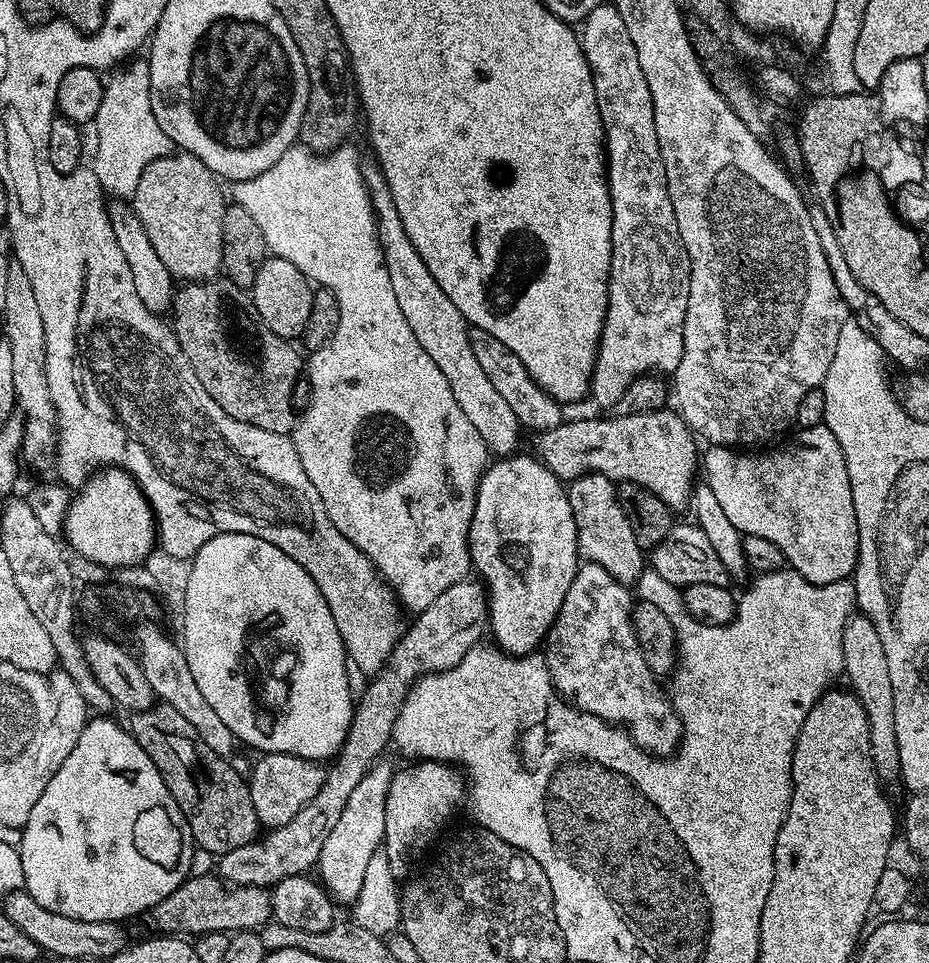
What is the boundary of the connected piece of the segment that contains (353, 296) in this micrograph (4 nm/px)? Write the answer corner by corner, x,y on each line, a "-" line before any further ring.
345,142
336,145
327,154
317,154
310,148
303,146
293,146
270,166
270,170
262,170
249,180
238,180
231,185
231,199
242,210
247,210
258,222
258,230
262,230
265,249
271,255
278,258
286,258
286,262
294,262
298,270
309,280
315,282
319,287
329,288
338,298
338,310
340,311
340,321
338,330
323,348
315,349
312,356
306,360
306,380
312,387
312,405
297,419
294,431
290,439
292,445
298,450
298,458
302,462
302,470
306,470
306,478
314,482
314,490
318,490
322,498
322,506
326,506
326,514
330,514
330,522
338,526
338,530
358,550
370,558
370,562
376,567
376,571
384,577
389,588
396,593
397,600
409,613
415,614
421,612
438,594
450,590
457,582
465,579
472,568
472,559
468,553
468,535
470,534
470,522
474,518
474,502
476,501
476,488
480,485
480,475
483,474
486,465
490,460
490,453
482,442
478,430
474,430
474,425
470,423
470,418
462,414
462,406
454,399
454,394
450,391
450,382
446,382
446,374
438,370
438,366
418,346
418,338
414,338
414,330
410,330
410,322
398,310
398,298
394,298
394,290
390,286
390,274
384,265
384,255
380,249
380,239
376,233
376,215
372,209
372,197
364,184
362,170
360,169
362,157
356,153
356,148
352,142

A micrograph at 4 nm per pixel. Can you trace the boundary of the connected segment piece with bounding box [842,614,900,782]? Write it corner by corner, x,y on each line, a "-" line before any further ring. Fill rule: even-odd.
853,614
849,616
846,626
842,630
842,660
844,662
843,679
848,679
847,687
853,696
862,702
866,710
866,718
870,726
870,750
874,758
874,766
878,778
882,782
894,782
900,780
900,744
896,741
896,731
894,730
894,686
890,686
890,669
886,663
886,649
882,647
882,638
878,638
878,630
874,630
874,622
863,614

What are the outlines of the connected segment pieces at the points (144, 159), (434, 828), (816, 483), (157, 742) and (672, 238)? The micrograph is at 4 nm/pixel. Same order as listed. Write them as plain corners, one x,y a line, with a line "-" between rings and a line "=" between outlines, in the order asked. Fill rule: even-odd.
132,58
107,77
102,94
102,106
94,121
96,128
96,164
94,171
101,188
112,198
130,198
136,192
142,170
158,158
169,155
174,145
166,130
158,126
150,102
148,62
=
422,760
409,765
401,772
400,769
393,771
384,807
386,826
382,848
388,853
388,861
397,878
403,877
404,852
422,851
451,818
452,811
466,800
465,777
453,765
439,760
=
820,423
813,428
800,428
797,436
789,442
785,448
776,448
773,452
764,452
768,450
756,450
751,456
751,451
737,450
735,448
722,448
719,446
709,447
708,453
702,456
702,476
710,486
710,490
714,490
714,495
718,497
718,502
722,505
722,510
726,513
726,518
730,518
730,522
734,522
734,526
744,536
753,535
755,537
766,538
778,546
787,567
791,568
802,578
806,578
806,582
811,584
829,584
830,582
838,582
839,580
847,580
855,573
856,559
860,553
860,543
858,542
858,518
854,518
854,494
850,494
850,474
846,474
846,458
842,454
842,446
838,446
838,438
834,438
834,434
=
156,702
151,708
135,713
131,720
133,738
157,766
162,782
166,782
166,790
174,794
174,802
178,802
178,810
182,810
190,826
197,849
216,852
215,855
221,857
261,835
262,826
258,814
254,814
248,780
240,777
239,770
231,768
225,757
214,754
174,706
=
601,2
583,20
578,35
580,45
584,48
584,57
592,71
594,94
598,98
606,145
608,193
612,199
608,309
600,335
596,365
592,371
590,400
612,410
618,398
626,394
630,382
639,376
675,373
678,362
682,362
684,319
690,298
690,258
678,234
674,206
670,206
666,170
662,166
658,134
654,130
654,102
650,98
650,86
646,86
642,66
638,66
638,50
634,50
634,42
630,42
630,33
626,31
626,22
622,22
622,14
618,14
610,2

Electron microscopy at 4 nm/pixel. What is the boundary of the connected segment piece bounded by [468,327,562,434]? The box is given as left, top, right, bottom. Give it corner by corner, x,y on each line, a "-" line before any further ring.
469,327
468,337
474,350
474,359
482,365
482,371
486,373
486,378
490,378
494,390
498,390
498,394
502,394
502,399
510,405
510,410
514,410
514,418
518,418
518,422
527,431
529,428
532,434
539,434
562,422
560,401
555,400
550,394
546,394
546,390
542,390
542,386
538,386
538,382
534,382
534,378
530,378
526,366
522,366
518,354
514,354
514,350
510,350
510,346
498,342
498,338
494,338
494,334
481,328

